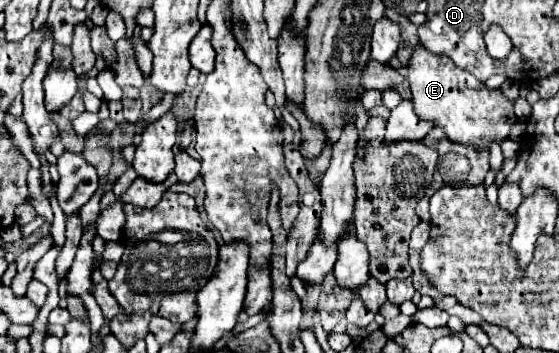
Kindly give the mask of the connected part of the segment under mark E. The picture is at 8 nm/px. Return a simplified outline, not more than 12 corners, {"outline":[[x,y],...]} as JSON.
{"outline":[[415,45],[413,105],[449,141],[507,139],[513,101]]}

